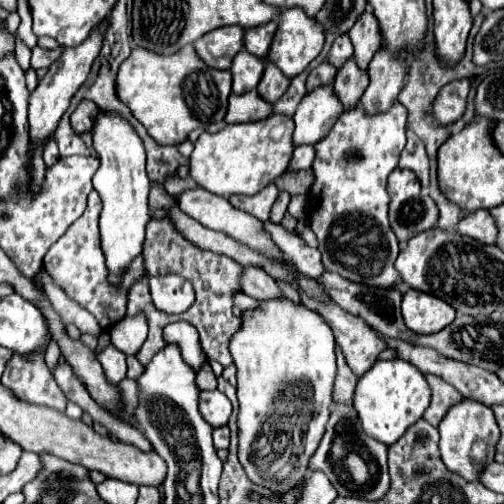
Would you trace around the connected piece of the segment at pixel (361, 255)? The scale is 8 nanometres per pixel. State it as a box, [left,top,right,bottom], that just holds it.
[309,102,407,288]

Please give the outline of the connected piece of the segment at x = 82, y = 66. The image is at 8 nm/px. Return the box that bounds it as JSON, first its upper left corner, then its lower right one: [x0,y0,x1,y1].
[29,22,109,150]

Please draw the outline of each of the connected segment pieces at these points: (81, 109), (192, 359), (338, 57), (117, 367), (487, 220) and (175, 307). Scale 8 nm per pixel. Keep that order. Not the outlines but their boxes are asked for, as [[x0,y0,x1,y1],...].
[[71,100,97,134],[163,321,205,370],[329,32,353,68],[97,344,127,384],[455,210,495,244],[148,274,193,314]]

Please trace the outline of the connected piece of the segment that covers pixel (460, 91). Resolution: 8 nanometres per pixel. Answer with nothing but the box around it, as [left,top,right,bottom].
[431,80,469,126]

